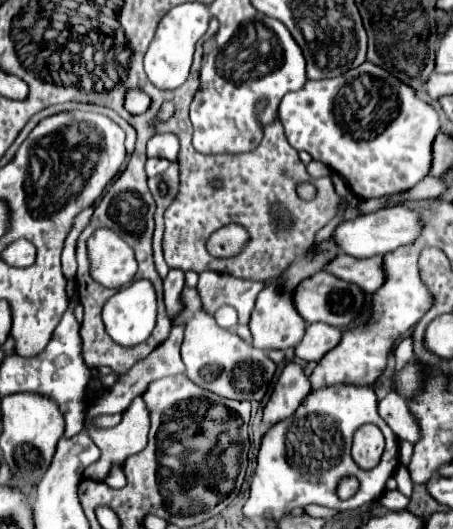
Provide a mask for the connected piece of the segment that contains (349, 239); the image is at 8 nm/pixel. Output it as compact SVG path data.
M394 206L382 208L372 214L364 214L354 222L346 222L334 230L336 240L340 242L342 250L354 258L370 258L374 254L388 254L400 246L412 244L422 234L422 214L408 206Z

